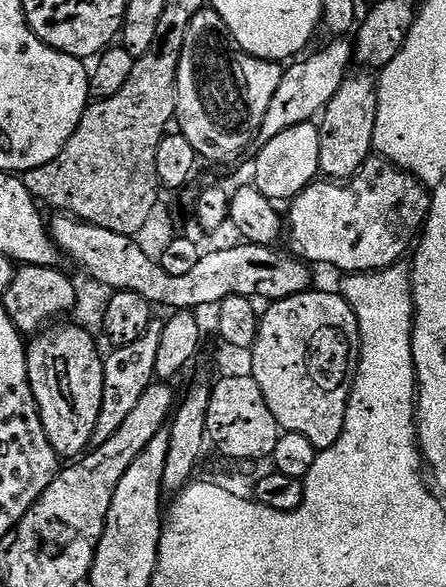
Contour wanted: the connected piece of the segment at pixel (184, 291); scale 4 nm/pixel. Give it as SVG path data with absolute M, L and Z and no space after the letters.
M55 214L52 217L49 231L55 245L66 259L68 256L77 267L84 268L92 281L116 292L141 294L141 298L153 306L164 304L167 310L200 310L206 304L218 306L231 295L248 296L259 302L274 302L296 296L312 287L312 269L302 259L286 251L278 252L280 249L275 246L239 242L236 248L204 251L197 267L177 278L173 274L165 274L159 262L145 258L144 251L130 236L113 234L113 230L101 230L101 226L87 224L76 216Z

